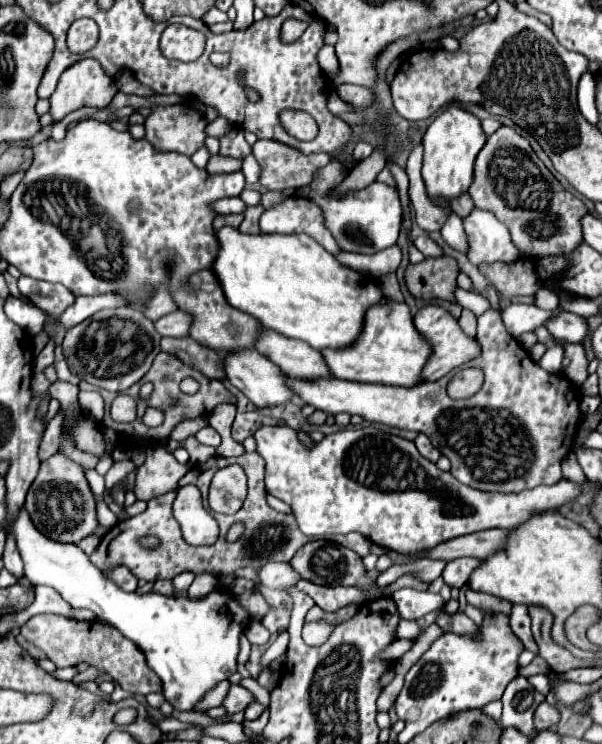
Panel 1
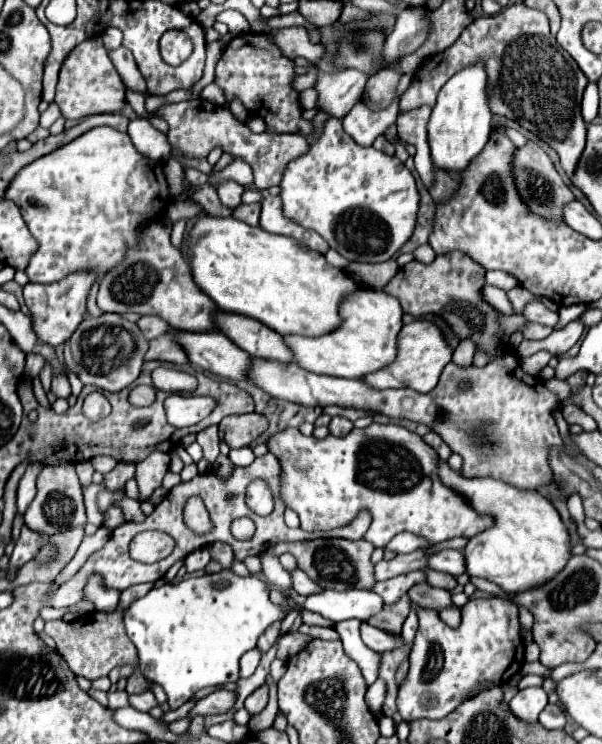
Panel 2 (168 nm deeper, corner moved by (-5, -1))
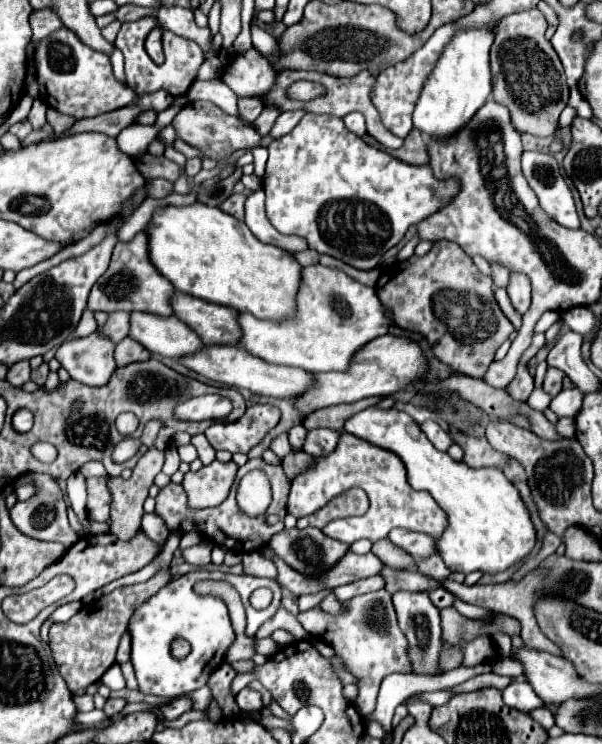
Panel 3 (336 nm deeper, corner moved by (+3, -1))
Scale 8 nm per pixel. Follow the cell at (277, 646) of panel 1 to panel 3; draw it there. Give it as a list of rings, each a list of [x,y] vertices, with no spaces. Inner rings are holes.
[[[243,688],[237,696],[235,702],[239,706],[239,710],[243,714],[253,714],[253,712],[261,712],[263,710],[263,702],[261,702],[261,694],[257,690],[251,688]]]

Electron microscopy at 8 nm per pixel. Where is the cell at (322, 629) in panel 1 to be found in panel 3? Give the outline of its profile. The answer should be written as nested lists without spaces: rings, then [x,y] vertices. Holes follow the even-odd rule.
[[[253,638],[253,642],[255,642],[255,646],[253,646],[255,652],[263,654],[263,656],[271,656],[275,652],[275,646],[277,646],[271,638],[263,638],[263,640],[261,638]]]

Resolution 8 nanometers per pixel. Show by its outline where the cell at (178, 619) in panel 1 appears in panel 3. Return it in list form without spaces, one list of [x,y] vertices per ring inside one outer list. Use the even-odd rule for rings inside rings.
[[[187,572],[185,576],[169,582],[163,590],[159,590],[153,598],[143,602],[135,614],[131,616],[129,622],[129,632],[133,640],[133,650],[131,650],[131,662],[135,666],[139,690],[143,694],[155,694],[155,696],[167,696],[167,698],[177,698],[187,692],[193,692],[201,686],[207,684],[209,674],[215,670],[219,662],[225,658],[225,650],[233,644],[235,640],[235,630],[231,626],[231,618],[227,612],[225,602],[219,596],[207,596],[207,594],[197,594],[193,590],[195,582],[201,580],[223,580],[229,582],[241,596],[241,602],[245,606],[247,614],[247,628],[245,636],[255,636],[257,628],[275,614],[275,610],[281,604],[281,586],[275,580],[269,578],[255,578],[255,576],[235,576],[235,574],[223,574],[223,572]],[[267,586],[273,590],[273,602],[265,610],[255,610],[249,604],[249,596],[253,590]],[[173,638],[185,638],[191,644],[191,654],[185,660],[175,660],[169,652],[169,644]]]

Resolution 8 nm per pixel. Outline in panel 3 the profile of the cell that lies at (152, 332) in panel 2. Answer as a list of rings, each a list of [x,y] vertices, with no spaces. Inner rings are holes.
[[[111,312],[107,322],[97,328],[99,334],[105,334],[111,342],[121,342],[129,332],[129,314],[127,312]]]

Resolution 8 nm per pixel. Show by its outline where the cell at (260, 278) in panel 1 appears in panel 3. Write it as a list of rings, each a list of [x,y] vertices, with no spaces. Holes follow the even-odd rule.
[[[201,202],[187,206],[157,206],[143,230],[149,238],[149,260],[175,290],[251,312],[257,318],[283,320],[295,312],[295,294],[301,282],[301,266],[289,252],[263,244],[237,218]]]

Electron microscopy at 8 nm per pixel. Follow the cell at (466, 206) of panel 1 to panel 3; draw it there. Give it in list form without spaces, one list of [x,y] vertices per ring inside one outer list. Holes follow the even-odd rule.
[[[411,130],[411,134],[407,134],[403,138],[403,146],[399,150],[387,150],[391,156],[409,162],[409,164],[429,164],[429,154],[427,154],[427,142],[421,136],[419,130]]]

